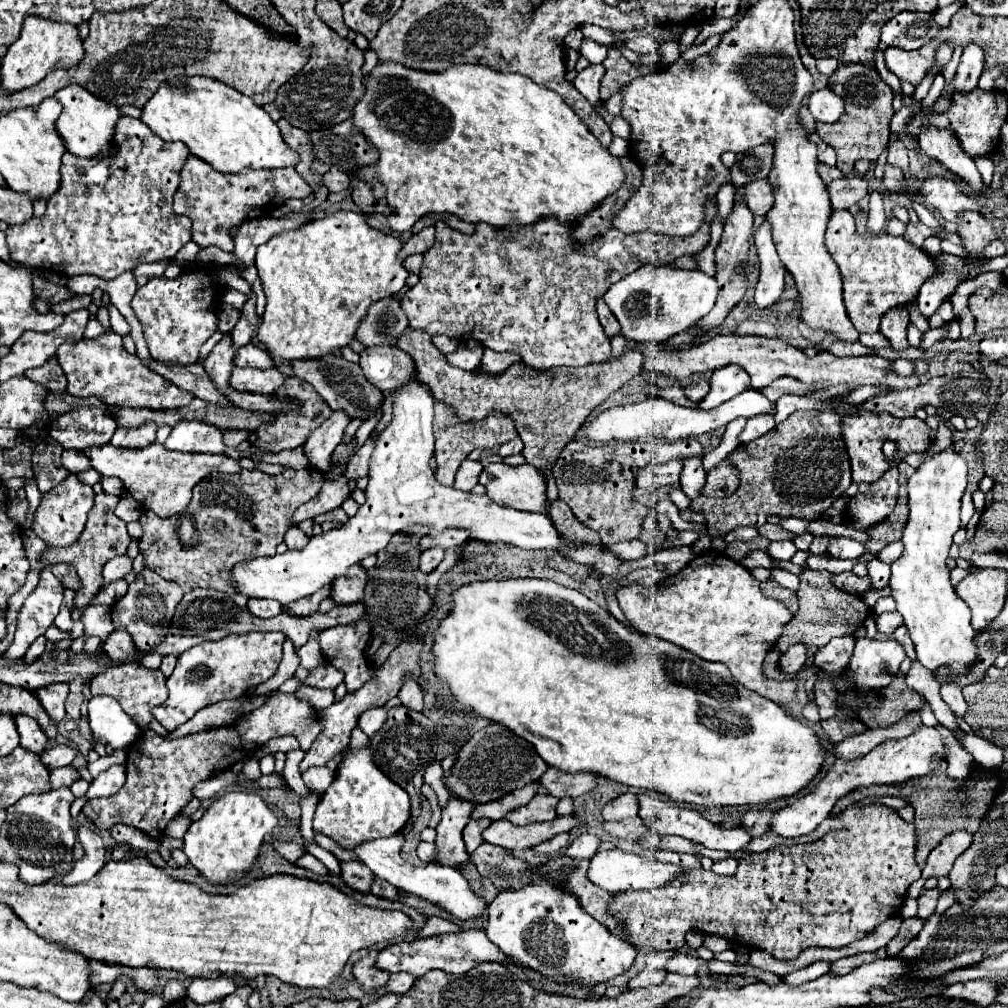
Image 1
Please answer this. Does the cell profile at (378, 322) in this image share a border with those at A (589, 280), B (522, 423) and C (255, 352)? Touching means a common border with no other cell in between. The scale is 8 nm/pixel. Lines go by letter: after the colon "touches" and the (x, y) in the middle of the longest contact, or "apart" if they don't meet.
A: touches (405, 312)
B: touches (400, 335)
C: apart

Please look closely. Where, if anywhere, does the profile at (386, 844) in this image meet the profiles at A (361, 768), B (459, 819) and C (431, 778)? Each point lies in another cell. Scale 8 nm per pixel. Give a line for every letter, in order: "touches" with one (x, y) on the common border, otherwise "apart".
A: touches (375, 838)
B: touches (447, 864)
C: apart

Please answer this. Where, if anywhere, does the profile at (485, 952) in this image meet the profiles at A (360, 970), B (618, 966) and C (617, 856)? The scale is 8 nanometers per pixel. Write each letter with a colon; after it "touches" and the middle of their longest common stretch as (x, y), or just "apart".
A: touches (377, 966)
B: touches (500, 948)
C: apart

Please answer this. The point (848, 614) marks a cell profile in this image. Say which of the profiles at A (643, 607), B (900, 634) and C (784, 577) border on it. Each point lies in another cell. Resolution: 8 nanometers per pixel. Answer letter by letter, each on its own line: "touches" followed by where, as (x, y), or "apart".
A: touches (782, 631)
B: apart
C: touches (800, 583)

